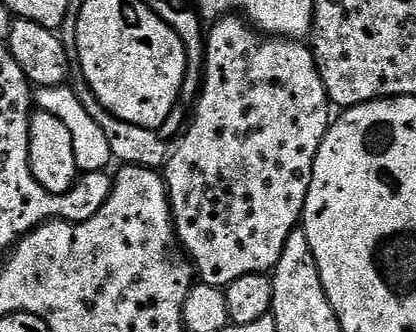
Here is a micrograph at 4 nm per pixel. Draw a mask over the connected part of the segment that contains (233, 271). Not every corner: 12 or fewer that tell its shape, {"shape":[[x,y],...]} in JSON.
{"shape":[[205,34],[168,153],[204,286],[274,271],[333,121],[302,41]]}

